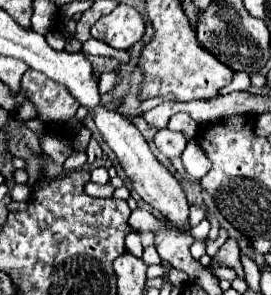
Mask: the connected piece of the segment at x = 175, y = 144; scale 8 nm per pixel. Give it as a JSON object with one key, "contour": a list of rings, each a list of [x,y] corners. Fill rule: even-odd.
{"contour":[[[168,128],[164,130],[158,130],[156,138],[154,138],[154,144],[158,146],[158,150],[168,156],[168,158],[174,158],[174,156],[180,156],[188,144],[186,136],[182,132],[172,132]]]}

